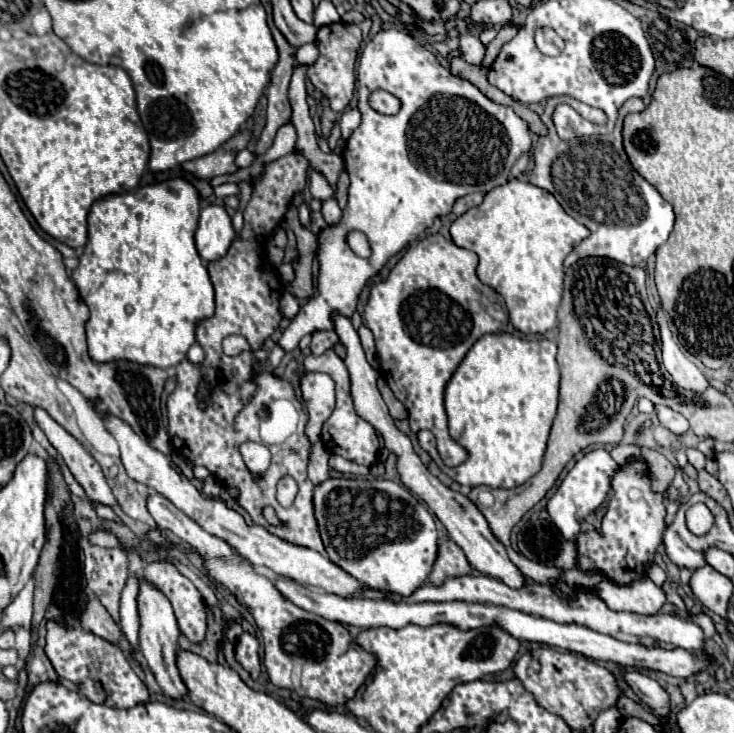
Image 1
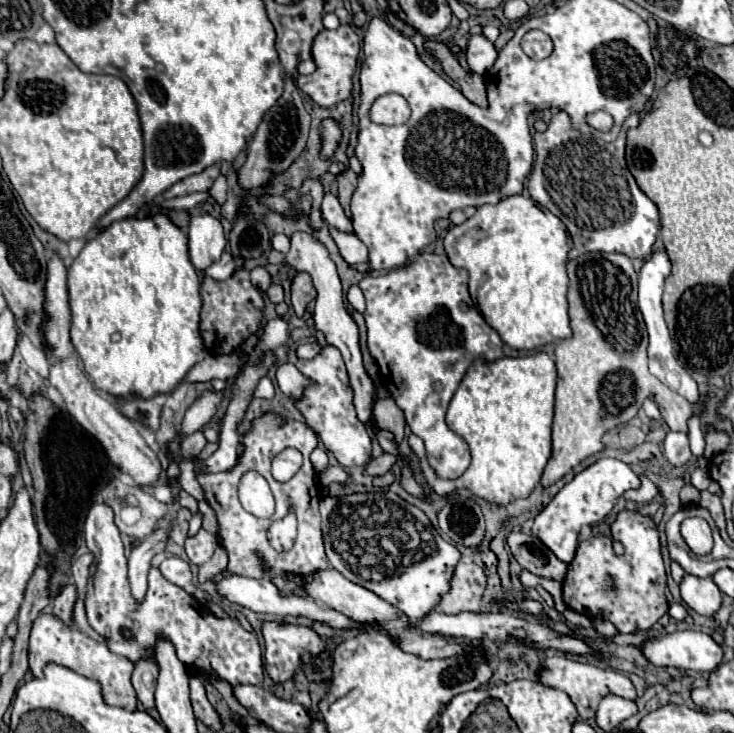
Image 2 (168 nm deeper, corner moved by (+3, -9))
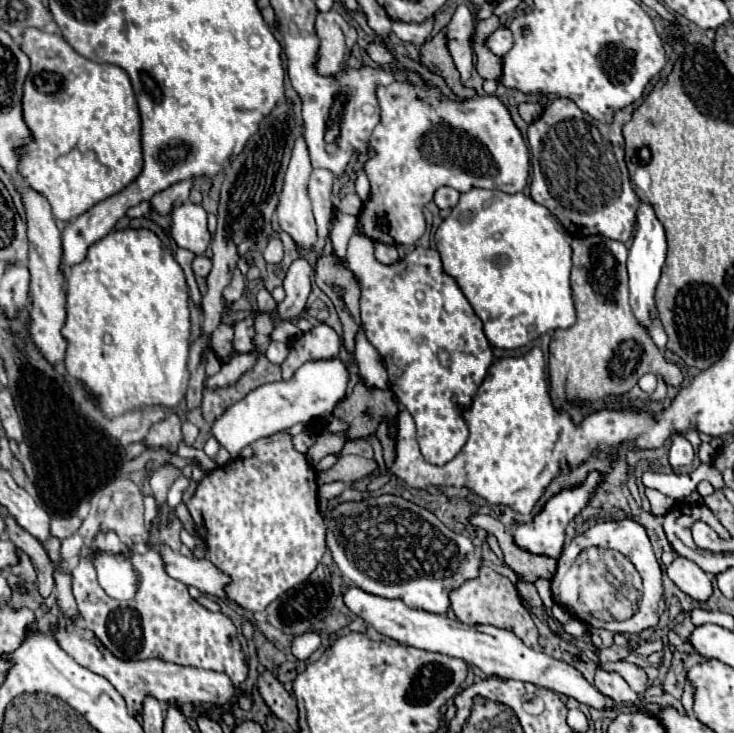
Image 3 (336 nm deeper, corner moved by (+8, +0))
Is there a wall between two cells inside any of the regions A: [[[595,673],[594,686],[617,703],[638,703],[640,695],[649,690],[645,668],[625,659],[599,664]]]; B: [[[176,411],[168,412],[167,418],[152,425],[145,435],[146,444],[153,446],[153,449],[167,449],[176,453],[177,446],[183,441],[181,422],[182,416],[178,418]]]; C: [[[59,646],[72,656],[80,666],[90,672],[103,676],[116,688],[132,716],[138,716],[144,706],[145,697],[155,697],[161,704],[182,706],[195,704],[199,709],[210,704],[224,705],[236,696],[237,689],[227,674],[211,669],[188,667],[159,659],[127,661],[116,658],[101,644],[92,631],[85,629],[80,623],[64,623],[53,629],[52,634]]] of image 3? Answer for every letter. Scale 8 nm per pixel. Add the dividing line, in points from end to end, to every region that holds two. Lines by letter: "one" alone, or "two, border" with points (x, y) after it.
A: two, border (600, 666), (615, 671), (639, 696)
B: one
C: one

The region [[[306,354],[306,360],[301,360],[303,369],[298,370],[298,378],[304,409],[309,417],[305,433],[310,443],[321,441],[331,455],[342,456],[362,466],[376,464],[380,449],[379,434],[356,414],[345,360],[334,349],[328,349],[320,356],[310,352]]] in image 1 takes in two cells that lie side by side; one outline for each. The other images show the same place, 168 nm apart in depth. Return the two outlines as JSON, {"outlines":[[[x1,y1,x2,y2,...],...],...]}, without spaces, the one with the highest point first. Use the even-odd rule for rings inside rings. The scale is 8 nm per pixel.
{"outlines":[[[328,349,320,356,314,356,310,352,306,354,306,360,301,360,303,369,307,369,308,372,329,374,335,383,335,405,333,405,332,414,322,425,321,442,324,444,324,447,328,449,331,455,342,456,342,458,362,466,371,467,372,464,376,464,380,449,379,434,377,434,371,424,368,424,366,420,363,420,356,414,345,360,342,360,334,349]],[[298,370,300,391,304,409,309,417,305,429,310,443,321,441,321,431,324,421,332,414,335,405,334,380,324,372,308,372]]]}

